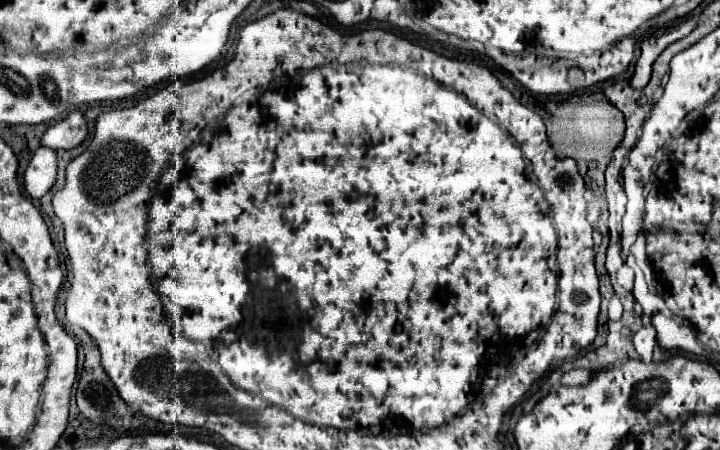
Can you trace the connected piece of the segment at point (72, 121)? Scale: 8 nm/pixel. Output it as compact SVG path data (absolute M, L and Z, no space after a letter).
M72 111L66 119L54 123L48 127L48 131L42 137L42 145L58 151L58 149L72 149L80 145L88 135L86 119L82 111Z

